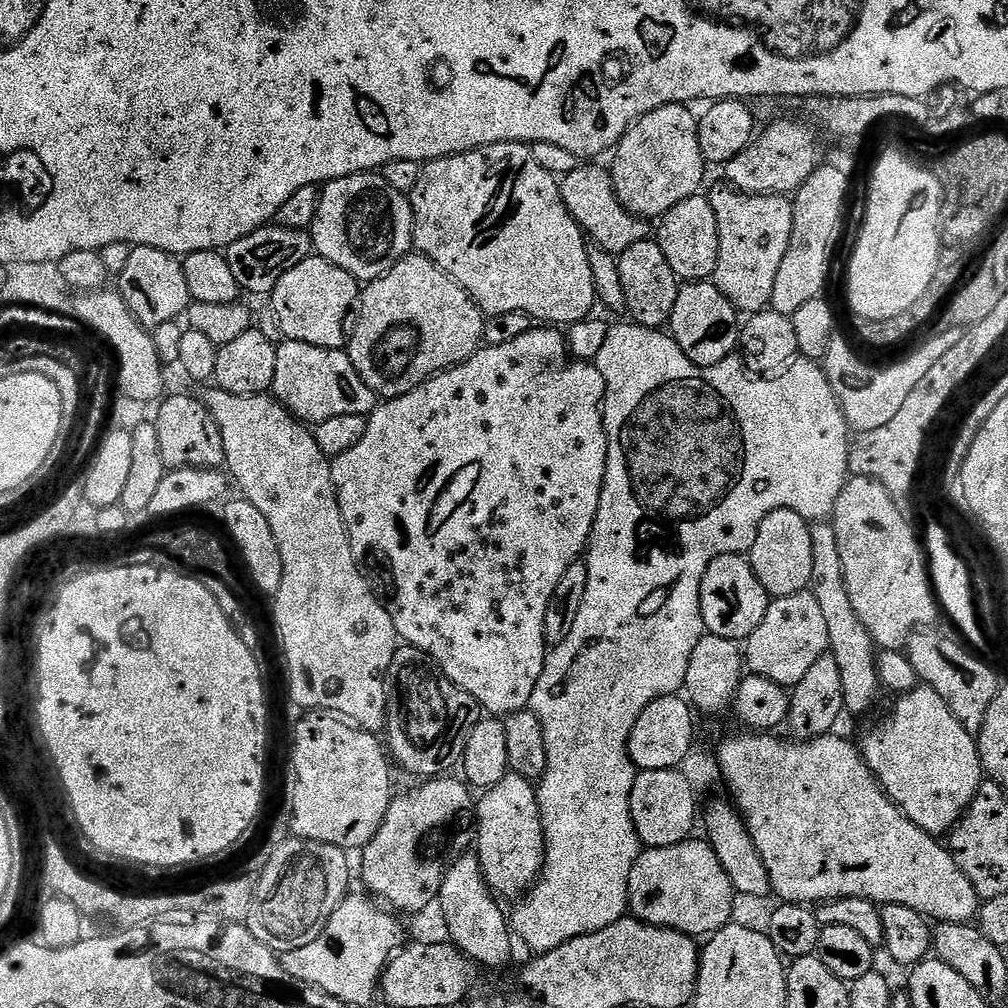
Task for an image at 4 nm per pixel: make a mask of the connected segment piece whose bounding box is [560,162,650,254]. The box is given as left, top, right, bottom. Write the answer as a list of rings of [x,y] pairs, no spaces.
[[[581,163],[580,167],[566,174],[560,180],[560,193],[566,202],[566,210],[570,210],[574,222],[583,230],[585,237],[595,247],[619,254],[630,250],[634,242],[649,239],[650,228],[648,232],[647,226],[644,225],[647,223],[641,217],[624,209],[616,196],[611,171],[607,167],[599,168],[596,164],[599,163]]]

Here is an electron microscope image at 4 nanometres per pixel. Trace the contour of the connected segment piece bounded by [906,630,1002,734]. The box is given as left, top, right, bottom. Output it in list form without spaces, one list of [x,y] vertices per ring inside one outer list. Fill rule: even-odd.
[[[917,630],[906,645],[906,654],[910,658],[910,666],[919,674],[927,687],[934,689],[946,702],[950,714],[966,726],[966,730],[979,734],[986,722],[986,714],[994,702],[994,698],[1002,687],[1002,681],[988,664],[983,664],[976,656],[971,656],[964,648],[959,648],[952,640],[947,640],[936,630]]]

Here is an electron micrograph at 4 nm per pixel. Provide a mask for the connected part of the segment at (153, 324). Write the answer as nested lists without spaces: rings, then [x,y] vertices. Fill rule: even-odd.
[[[133,247],[126,258],[126,270],[118,278],[118,291],[126,306],[145,330],[162,326],[171,320],[179,321],[188,311],[192,300],[186,286],[183,263],[168,252],[153,248]]]

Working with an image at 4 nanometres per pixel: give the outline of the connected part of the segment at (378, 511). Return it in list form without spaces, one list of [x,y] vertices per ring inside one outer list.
[[[534,326],[522,338],[514,338],[514,342],[506,342],[503,346],[481,346],[469,360],[462,362],[456,368],[449,368],[447,372],[439,372],[437,376],[431,376],[422,386],[402,394],[398,398],[381,403],[372,411],[370,423],[362,442],[354,446],[354,450],[346,450],[346,454],[335,457],[332,465],[332,485],[336,488],[336,501],[340,507],[340,513],[344,519],[344,526],[348,530],[350,550],[354,554],[357,564],[360,565],[365,576],[368,577],[375,593],[380,597],[384,608],[390,614],[394,622],[394,630],[397,637],[405,645],[411,646],[423,652],[439,671],[443,672],[446,679],[454,682],[466,694],[475,698],[485,713],[496,718],[507,718],[516,712],[525,711],[531,705],[534,686],[538,686],[538,678],[542,678],[544,669],[544,657],[548,655],[550,648],[544,638],[546,626],[546,610],[554,598],[554,590],[558,590],[558,582],[562,582],[562,574],[572,564],[577,563],[585,555],[588,539],[592,536],[592,527],[600,515],[600,499],[602,498],[602,486],[606,474],[606,458],[608,457],[608,439],[604,433],[604,379],[602,374],[592,362],[574,362],[569,350],[568,341],[563,331],[552,326]]]

